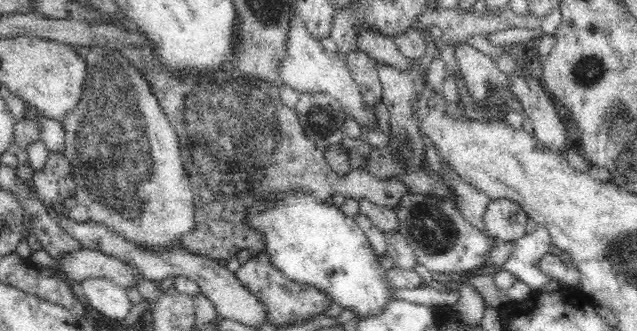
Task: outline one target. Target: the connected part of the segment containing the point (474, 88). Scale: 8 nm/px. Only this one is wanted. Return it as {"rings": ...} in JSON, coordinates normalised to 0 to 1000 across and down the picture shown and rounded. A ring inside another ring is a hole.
{"rings":[[[747,130],[716,133],[713,166],[727,218],[733,275],[744,299],[755,305],[765,293],[765,251],[797,272],[794,221],[785,221],[782,202],[772,190],[772,178],[754,160]]]}

